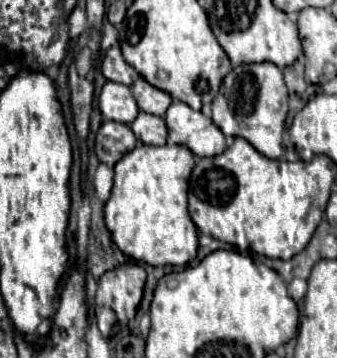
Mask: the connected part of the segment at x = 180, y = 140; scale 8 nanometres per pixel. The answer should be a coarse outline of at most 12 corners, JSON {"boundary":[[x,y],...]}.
{"boundary":[[174,100],[168,138],[196,156],[226,150],[226,138],[202,112]]}

